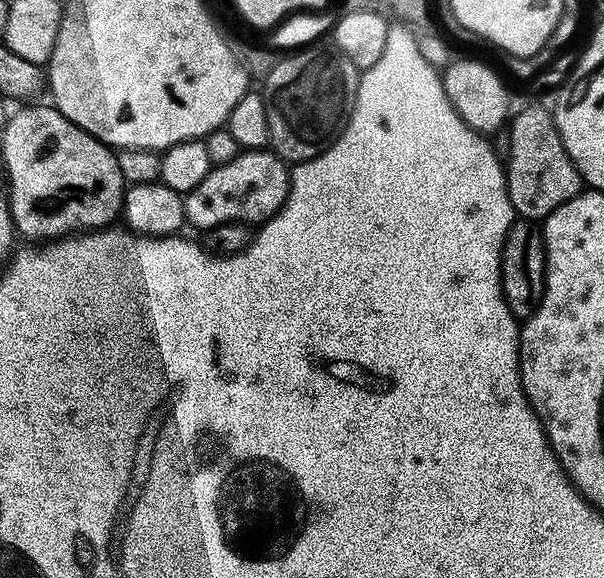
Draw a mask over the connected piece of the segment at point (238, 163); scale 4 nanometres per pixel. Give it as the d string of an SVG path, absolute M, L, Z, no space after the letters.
M265 149L238 152L231 163L213 166L199 187L184 194L186 222L190 226L194 225L198 231L228 221L264 223L285 205L290 180L290 166L276 153Z

